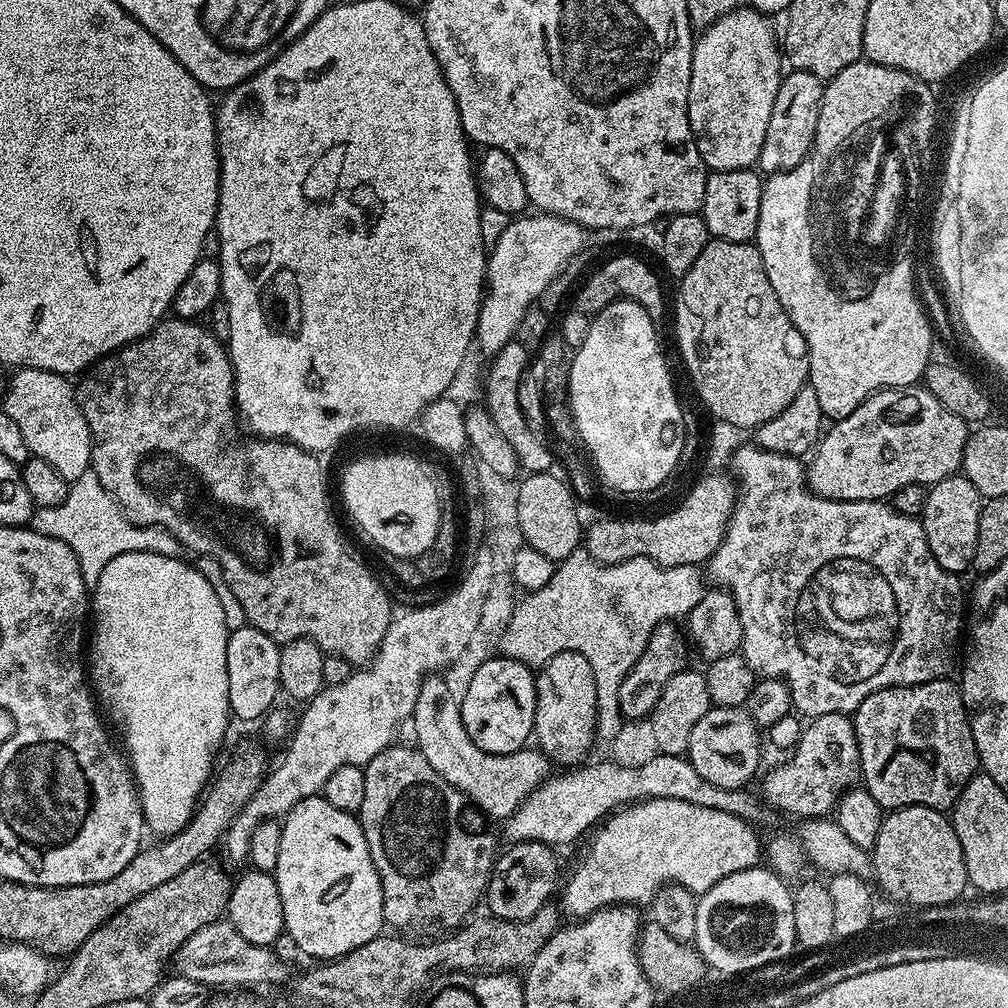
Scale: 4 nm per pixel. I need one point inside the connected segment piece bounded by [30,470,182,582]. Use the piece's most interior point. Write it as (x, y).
(90, 521)

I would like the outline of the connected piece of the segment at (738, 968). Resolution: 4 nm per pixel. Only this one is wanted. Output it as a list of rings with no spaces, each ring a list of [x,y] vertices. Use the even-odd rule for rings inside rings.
[[[757,866],[738,870],[734,874],[722,878],[722,882],[710,886],[710,890],[706,890],[697,899],[698,926],[694,947],[713,973],[726,972],[736,976],[741,972],[748,972],[754,964],[764,963],[764,960],[772,957],[781,956],[783,960],[786,960],[793,955],[794,949],[797,947],[796,931],[794,930],[793,889],[787,888],[784,884],[787,883],[771,868]]]

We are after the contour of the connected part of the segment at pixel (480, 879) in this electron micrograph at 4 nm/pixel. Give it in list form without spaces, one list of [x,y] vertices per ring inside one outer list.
[[[396,747],[382,750],[369,764],[363,765],[366,790],[362,810],[358,813],[370,858],[380,875],[384,923],[389,929],[400,930],[396,928],[428,928],[435,920],[441,920],[452,930],[473,915],[472,907],[479,900],[481,903],[487,893],[498,847],[484,829],[484,813],[457,788],[450,786],[450,782],[426,762],[419,748]]]

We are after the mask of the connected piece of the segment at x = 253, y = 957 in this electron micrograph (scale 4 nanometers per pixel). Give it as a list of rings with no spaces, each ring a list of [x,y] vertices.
[[[218,919],[210,926],[202,926],[202,930],[194,930],[194,934],[190,934],[190,938],[178,946],[174,972],[175,975],[194,978],[194,982],[202,982],[216,990],[244,990],[247,984],[287,985],[290,965],[282,962],[282,958],[278,958],[271,947],[263,948],[254,946],[254,942],[246,942],[246,938],[242,938],[232,924]]]

